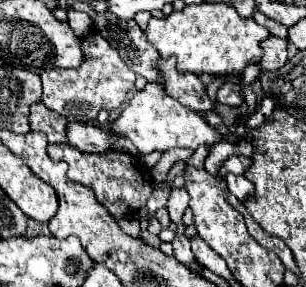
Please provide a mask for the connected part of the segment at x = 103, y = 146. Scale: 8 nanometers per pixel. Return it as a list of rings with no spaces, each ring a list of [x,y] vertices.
[[[68,124],[68,144],[82,148],[82,152],[108,152],[116,144],[116,134],[112,130],[104,130],[94,124]]]

